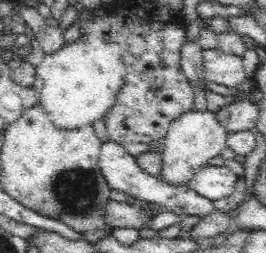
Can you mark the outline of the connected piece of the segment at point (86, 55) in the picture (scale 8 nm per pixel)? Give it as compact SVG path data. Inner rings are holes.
M85 35L75 43L66 44L59 51L45 54L43 61L35 67L35 77L32 88L38 93L38 105L52 119L59 129L79 129L92 125L97 119L101 119L114 104L117 94L123 87L125 66L123 65L119 46L113 42L105 42L98 35Z

